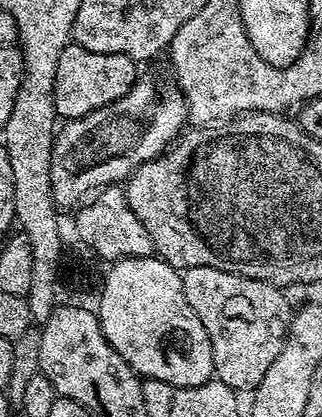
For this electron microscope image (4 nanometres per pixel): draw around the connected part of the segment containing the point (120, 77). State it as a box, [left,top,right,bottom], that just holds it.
[56,43,136,119]

